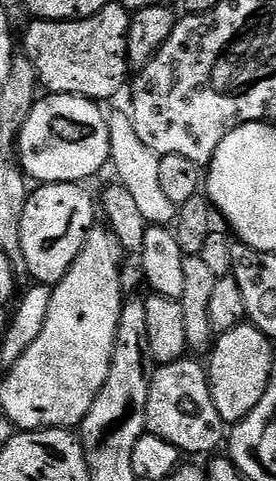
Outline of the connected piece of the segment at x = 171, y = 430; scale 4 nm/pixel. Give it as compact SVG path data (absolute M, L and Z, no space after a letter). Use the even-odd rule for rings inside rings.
M183 357L174 363L163 363L151 374L148 389L148 413L146 430L160 437L190 457L209 456L224 443L224 424L210 392L210 376L194 357ZM190 454L190 455L189 455Z

